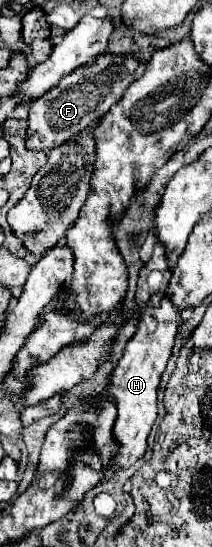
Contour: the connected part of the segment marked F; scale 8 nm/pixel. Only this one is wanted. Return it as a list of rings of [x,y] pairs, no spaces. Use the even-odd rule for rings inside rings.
[[[101,54],[93,66],[81,66],[73,74],[65,76],[53,92],[37,98],[29,106],[29,128],[27,128],[27,146],[29,150],[51,150],[61,146],[63,142],[77,136],[83,128],[97,122],[129,88],[129,84],[137,78],[137,70],[141,62],[137,56],[111,56]]]

